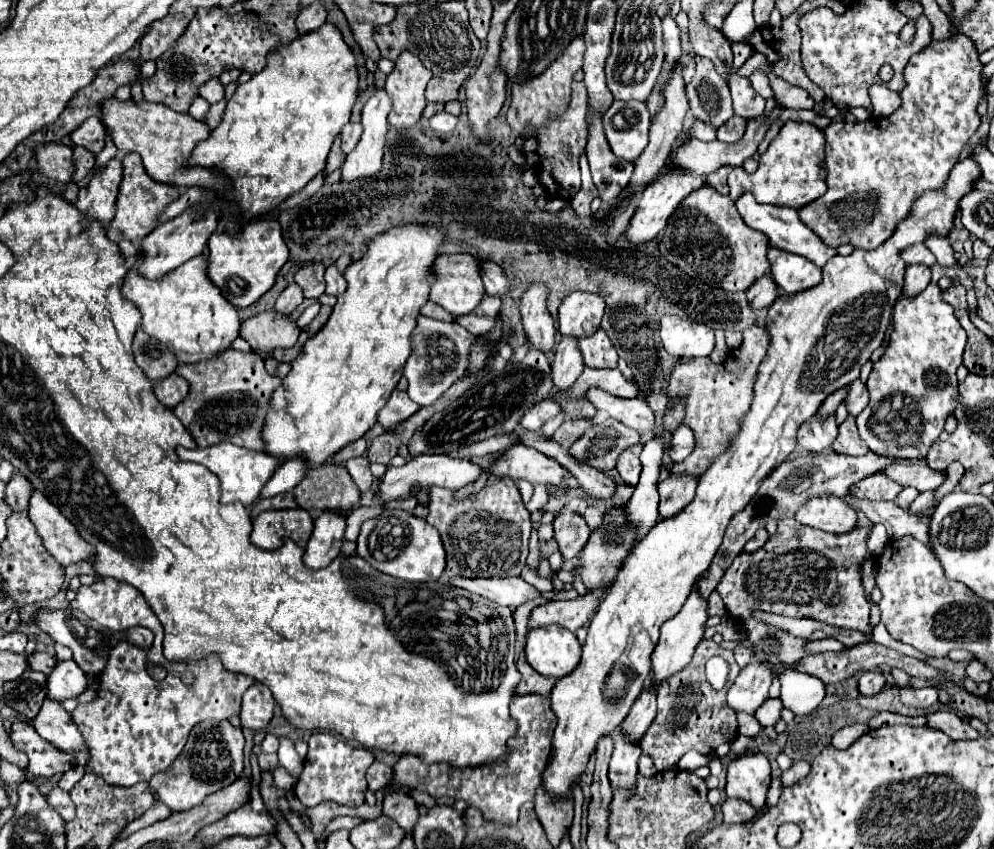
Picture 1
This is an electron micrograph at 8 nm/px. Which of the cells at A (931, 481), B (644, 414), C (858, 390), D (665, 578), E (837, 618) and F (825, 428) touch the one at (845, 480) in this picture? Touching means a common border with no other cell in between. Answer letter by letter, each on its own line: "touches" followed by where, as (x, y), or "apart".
A: touches (891, 464)
B: apart
C: apart
D: touches (725, 530)
E: touches (732, 561)
F: touches (814, 452)

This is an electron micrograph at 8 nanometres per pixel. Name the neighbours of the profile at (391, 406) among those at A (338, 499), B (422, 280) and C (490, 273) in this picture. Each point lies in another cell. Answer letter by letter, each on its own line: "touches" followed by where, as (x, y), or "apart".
A: apart
B: touches (384, 405)
C: apart

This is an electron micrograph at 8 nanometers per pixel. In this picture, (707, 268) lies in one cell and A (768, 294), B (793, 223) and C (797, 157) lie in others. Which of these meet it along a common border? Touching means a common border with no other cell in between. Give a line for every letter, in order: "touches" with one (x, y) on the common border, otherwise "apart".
A: touches (757, 278)
B: touches (749, 225)
C: touches (730, 199)

